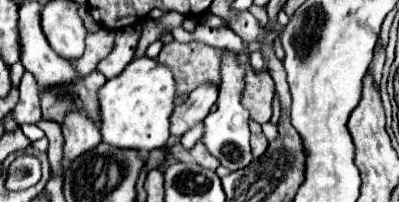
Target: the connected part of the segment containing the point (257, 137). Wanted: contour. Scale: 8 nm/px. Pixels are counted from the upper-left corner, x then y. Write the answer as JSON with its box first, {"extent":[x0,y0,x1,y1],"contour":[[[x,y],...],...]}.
{"extent":[249,123,267,159],"contour":[[[249,123],[251,125],[251,153],[253,153],[253,159],[259,159],[263,153],[265,153],[265,149],[267,149],[267,139],[263,137],[263,133],[261,133],[261,125],[259,123]]]}

